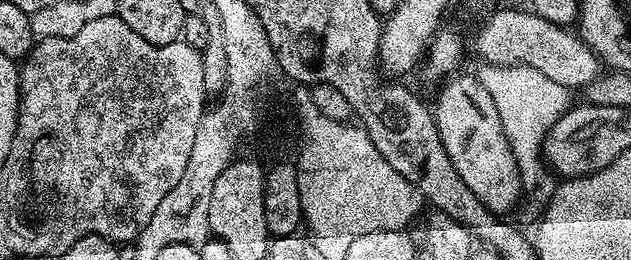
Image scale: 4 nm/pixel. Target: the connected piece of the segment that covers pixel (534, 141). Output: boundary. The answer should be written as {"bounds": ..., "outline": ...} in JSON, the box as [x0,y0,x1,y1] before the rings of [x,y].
{"bounds":[477,65,573,220],"outline":[[[483,65],[480,68],[480,71],[477,71],[477,77],[481,81],[481,85],[485,85],[489,97],[493,97],[493,105],[497,105],[497,117],[501,117],[505,137],[515,154],[523,186],[521,199],[524,204],[527,202],[527,208],[524,209],[523,215],[527,219],[533,218],[532,220],[534,220],[536,216],[547,210],[551,199],[555,196],[557,183],[549,174],[548,168],[541,158],[541,148],[549,129],[553,129],[557,120],[566,111],[571,110],[573,106],[572,88],[549,81],[549,77],[545,77],[545,73],[537,73],[537,69],[532,67]]]}

